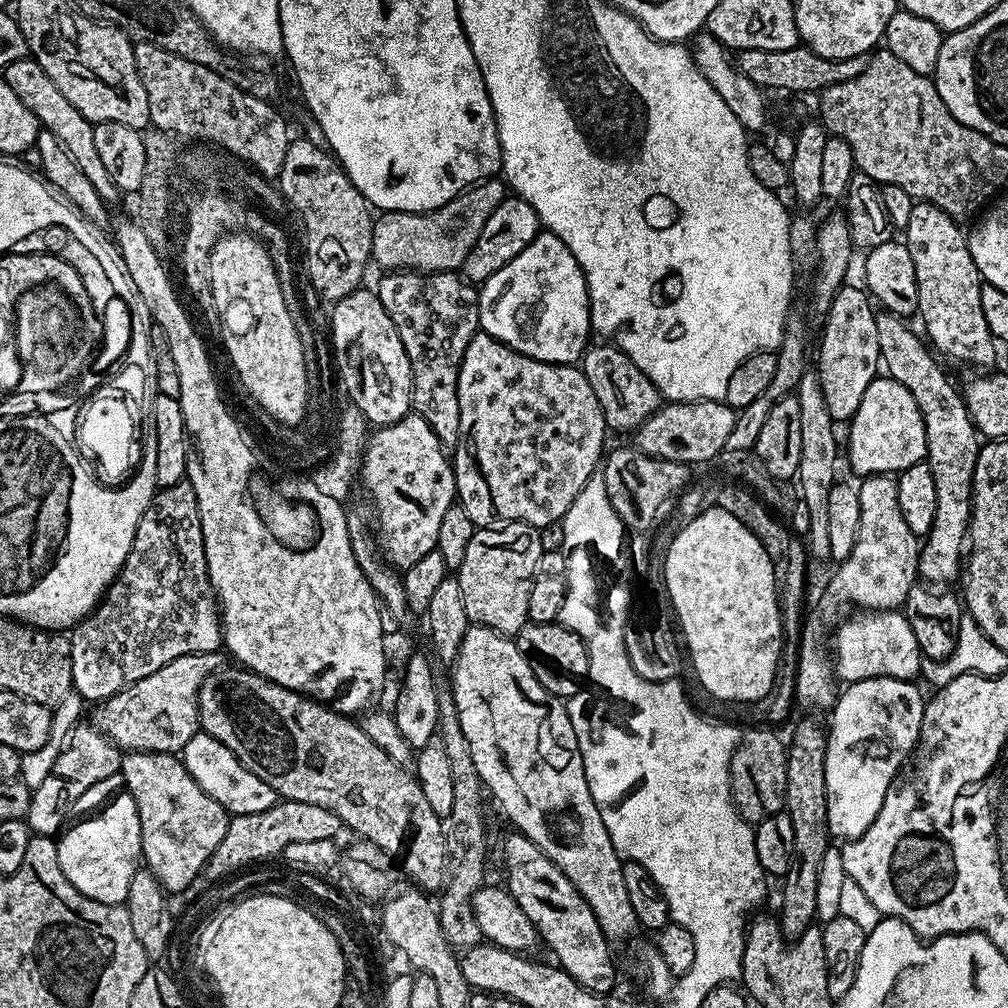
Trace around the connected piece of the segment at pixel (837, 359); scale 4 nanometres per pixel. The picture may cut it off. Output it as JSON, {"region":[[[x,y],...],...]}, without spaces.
{"region":[[[851,282],[841,286],[830,302],[828,311],[823,317],[824,333],[820,336],[820,368],[818,375],[822,386],[822,398],[826,398],[826,410],[830,410],[833,421],[847,422],[858,410],[862,402],[862,394],[866,394],[866,386],[876,379],[882,368],[880,347],[878,346],[878,326],[876,325],[877,309],[863,287],[855,288]]]}

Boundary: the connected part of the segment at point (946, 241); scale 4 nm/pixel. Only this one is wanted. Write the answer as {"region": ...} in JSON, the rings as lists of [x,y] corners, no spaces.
{"region":[[[916,202],[910,210],[910,222],[902,229],[902,236],[910,250],[910,258],[914,258],[920,303],[918,316],[924,319],[923,331],[926,336],[928,331],[931,347],[941,357],[949,356],[960,364],[973,364],[976,370],[984,370],[992,366],[987,364],[995,362],[998,344],[982,315],[980,272],[974,266],[974,258],[970,258],[965,229],[960,227],[952,216],[938,210],[938,206]]]}

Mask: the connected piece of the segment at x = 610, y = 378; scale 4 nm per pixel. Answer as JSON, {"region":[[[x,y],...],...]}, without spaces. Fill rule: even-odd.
{"region":[[[600,342],[604,344],[589,343],[584,349],[582,357],[582,371],[586,382],[590,382],[590,390],[594,390],[594,398],[598,398],[598,406],[602,406],[604,423],[609,429],[616,432],[635,433],[636,429],[641,428],[659,408],[662,407],[661,389],[650,382],[642,370],[631,358],[617,348],[611,342]]]}

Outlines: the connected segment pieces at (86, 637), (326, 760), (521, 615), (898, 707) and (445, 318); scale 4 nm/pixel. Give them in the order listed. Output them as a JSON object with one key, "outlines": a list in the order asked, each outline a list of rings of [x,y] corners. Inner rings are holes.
{"outlines":[[[[187,478],[178,481],[174,486],[159,489],[152,495],[150,506],[146,506],[146,510],[138,522],[138,530],[134,534],[132,549],[126,558],[126,562],[120,568],[120,573],[109,584],[108,591],[104,593],[100,603],[76,625],[70,639],[72,642],[72,687],[75,695],[80,695],[84,700],[92,700],[91,702],[110,699],[114,694],[118,694],[125,684],[133,684],[142,678],[147,678],[149,674],[154,674],[154,670],[162,670],[162,666],[166,666],[166,662],[174,662],[174,658],[197,656],[203,652],[221,651],[222,625],[220,623],[220,609],[216,602],[216,591],[212,589],[212,583],[208,577],[206,550],[202,542],[202,522],[198,514],[198,502],[194,498],[194,486]]],[[[221,666],[217,672],[209,674],[198,690],[198,714],[200,715],[202,731],[218,738],[218,742],[222,742],[222,746],[226,746],[226,750],[230,750],[230,754],[234,754],[234,758],[238,758],[238,762],[242,762],[242,766],[246,766],[246,770],[250,770],[250,774],[258,774],[258,778],[262,778],[262,782],[266,782],[266,786],[275,790],[277,797],[294,802],[310,802],[310,806],[322,806],[326,810],[330,810],[339,818],[345,829],[353,828],[357,832],[355,834],[357,837],[369,840],[370,843],[395,858],[403,873],[405,870],[416,883],[413,885],[417,889],[428,894],[439,893],[446,883],[448,871],[448,851],[444,845],[444,825],[442,817],[430,807],[430,802],[426,802],[426,794],[422,794],[422,786],[415,775],[405,765],[394,762],[394,758],[390,758],[390,754],[386,754],[386,750],[382,750],[382,746],[378,746],[378,742],[374,742],[374,738],[370,738],[370,734],[366,734],[357,721],[356,724],[352,721],[355,719],[351,715],[333,712],[331,707],[325,706],[307,695],[292,692],[289,688],[275,684],[273,680],[268,680],[265,676],[257,676],[255,672],[247,671],[243,667],[231,667]]],[[[501,523],[500,528],[492,526],[477,527],[474,538],[470,538],[470,546],[466,546],[466,558],[458,569],[458,579],[462,586],[462,602],[466,602],[466,614],[473,625],[500,632],[506,637],[515,637],[522,626],[529,623],[528,607],[532,593],[534,570],[538,566],[538,558],[544,552],[540,541],[540,529],[531,528],[529,524]]],[[[875,676],[869,680],[849,683],[848,688],[839,693],[836,707],[831,709],[832,728],[827,729],[828,749],[826,750],[826,794],[828,795],[828,834],[840,842],[856,840],[878,818],[886,790],[896,777],[908,753],[916,746],[916,739],[922,726],[922,714],[926,703],[920,697],[917,685],[911,680],[895,680],[885,676]]],[[[384,272],[374,291],[402,338],[412,371],[412,407],[438,434],[446,450],[455,449],[460,433],[458,370],[470,338],[480,326],[480,293],[456,272]]]]}

